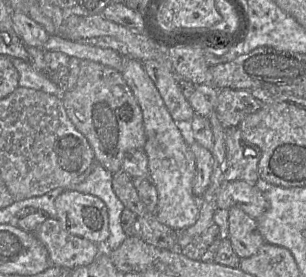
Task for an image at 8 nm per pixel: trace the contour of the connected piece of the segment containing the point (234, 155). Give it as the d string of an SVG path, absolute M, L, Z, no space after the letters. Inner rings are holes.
M239 127L225 130L225 145L223 181L243 180L250 184L257 184L260 149L243 138Z

